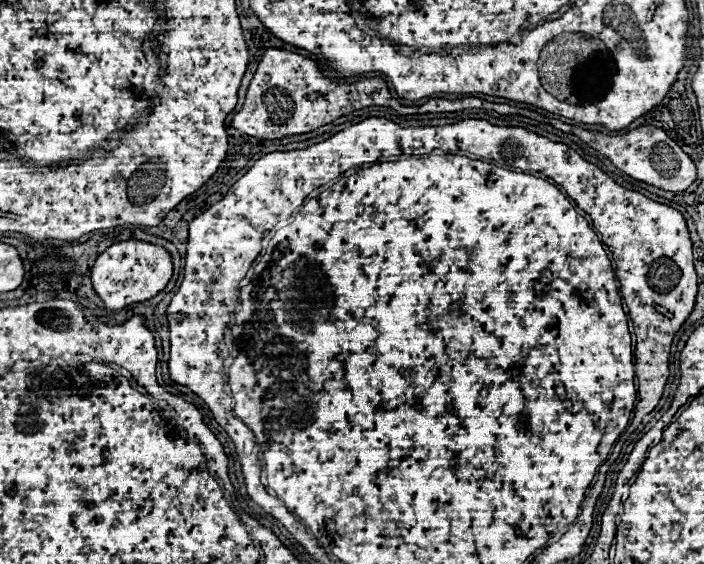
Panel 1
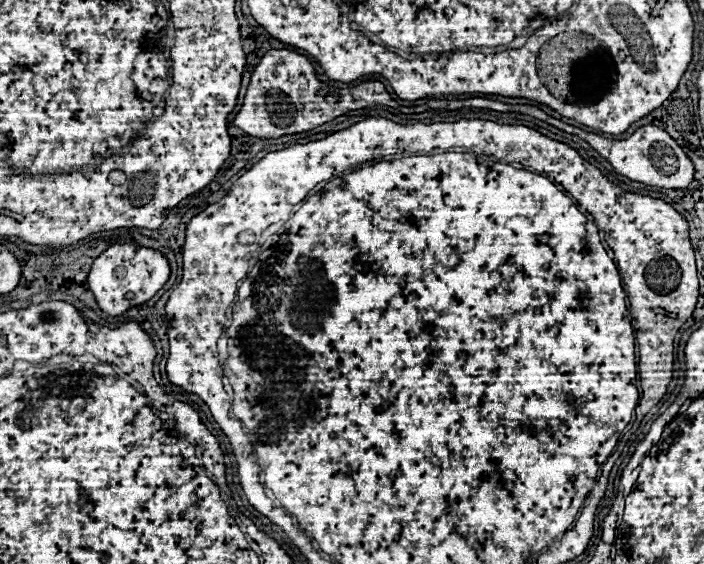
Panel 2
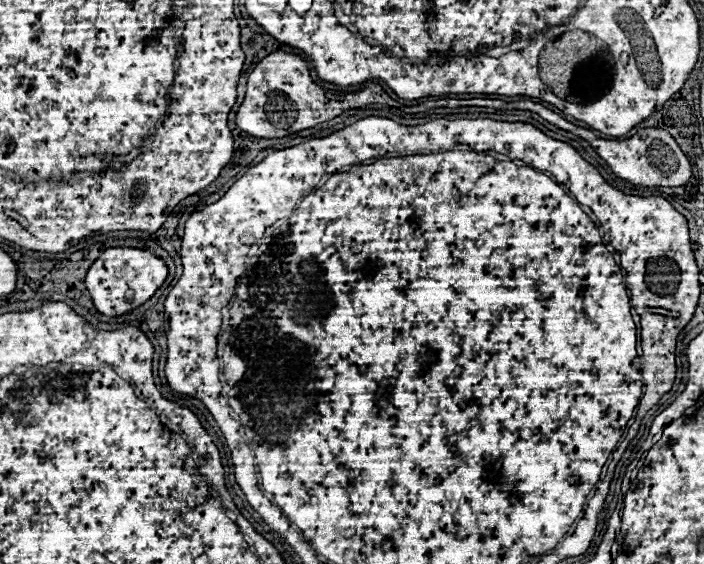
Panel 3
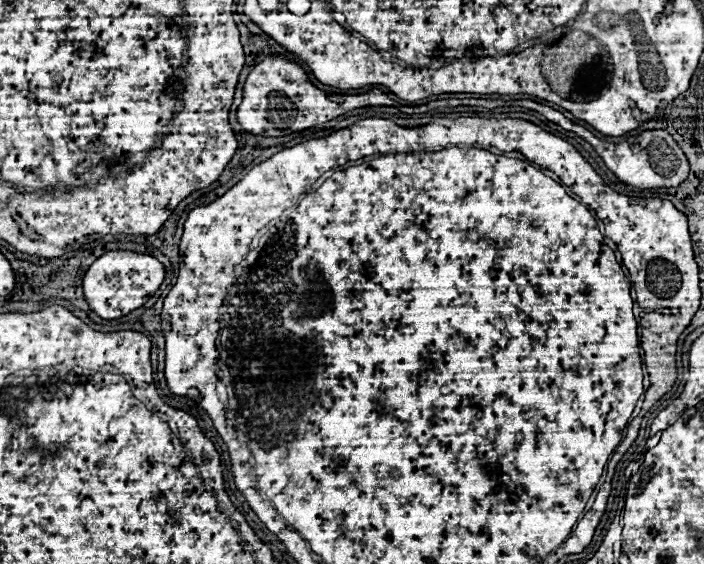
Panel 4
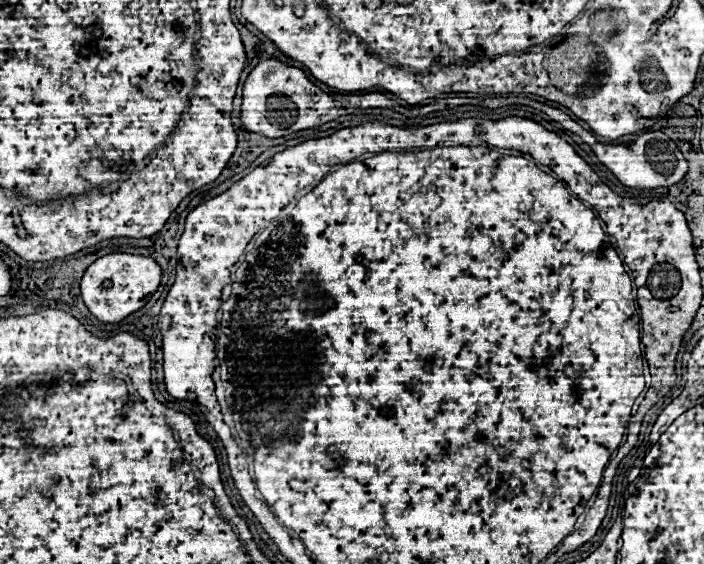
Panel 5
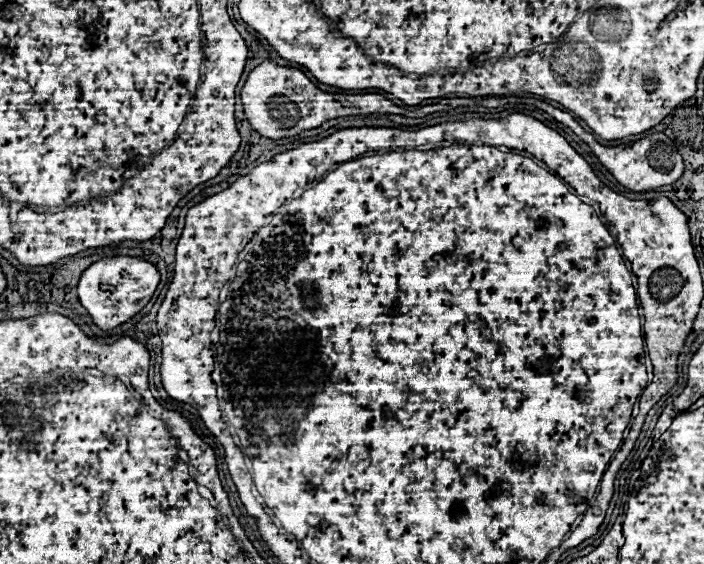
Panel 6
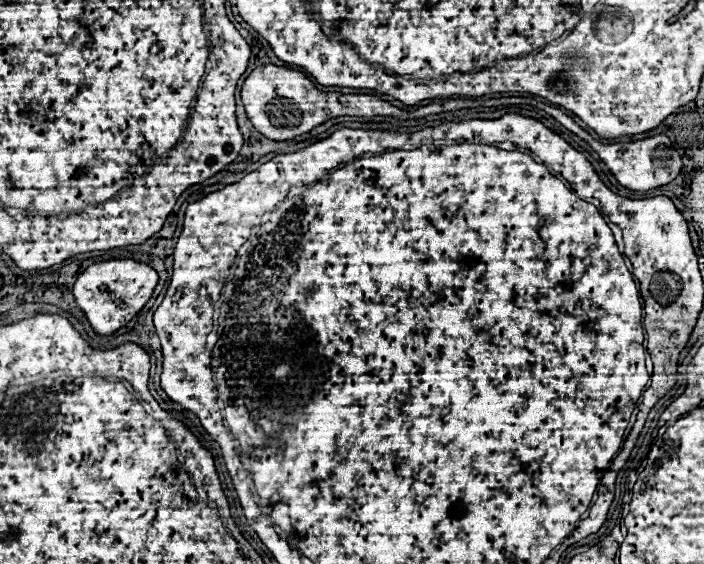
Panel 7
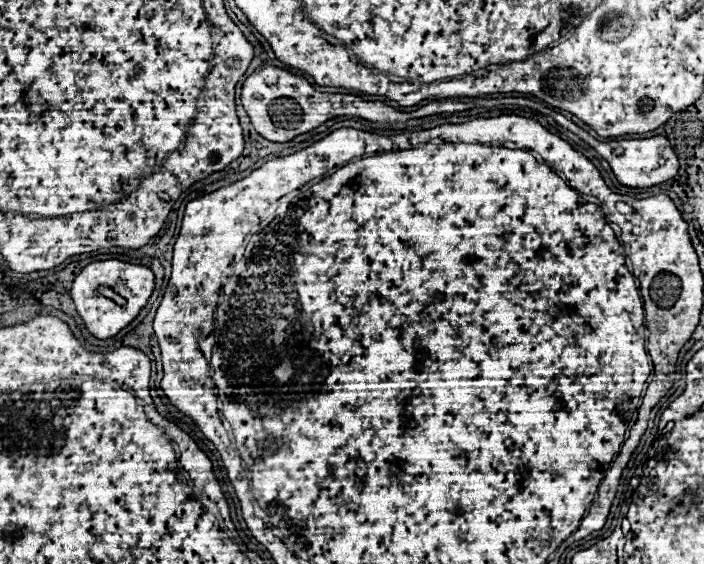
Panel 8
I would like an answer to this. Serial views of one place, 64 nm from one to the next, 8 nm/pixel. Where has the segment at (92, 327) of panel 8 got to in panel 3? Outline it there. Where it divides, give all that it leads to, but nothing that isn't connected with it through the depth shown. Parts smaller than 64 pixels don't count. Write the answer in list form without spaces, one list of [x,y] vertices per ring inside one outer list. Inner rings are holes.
[[[108,248],[102,252],[102,256],[90,266],[86,274],[86,288],[92,296],[92,302],[96,310],[104,316],[120,316],[126,314],[146,300],[154,296],[154,292],[164,284],[168,276],[168,268],[162,262],[162,258],[154,256],[148,250],[138,248]]]

